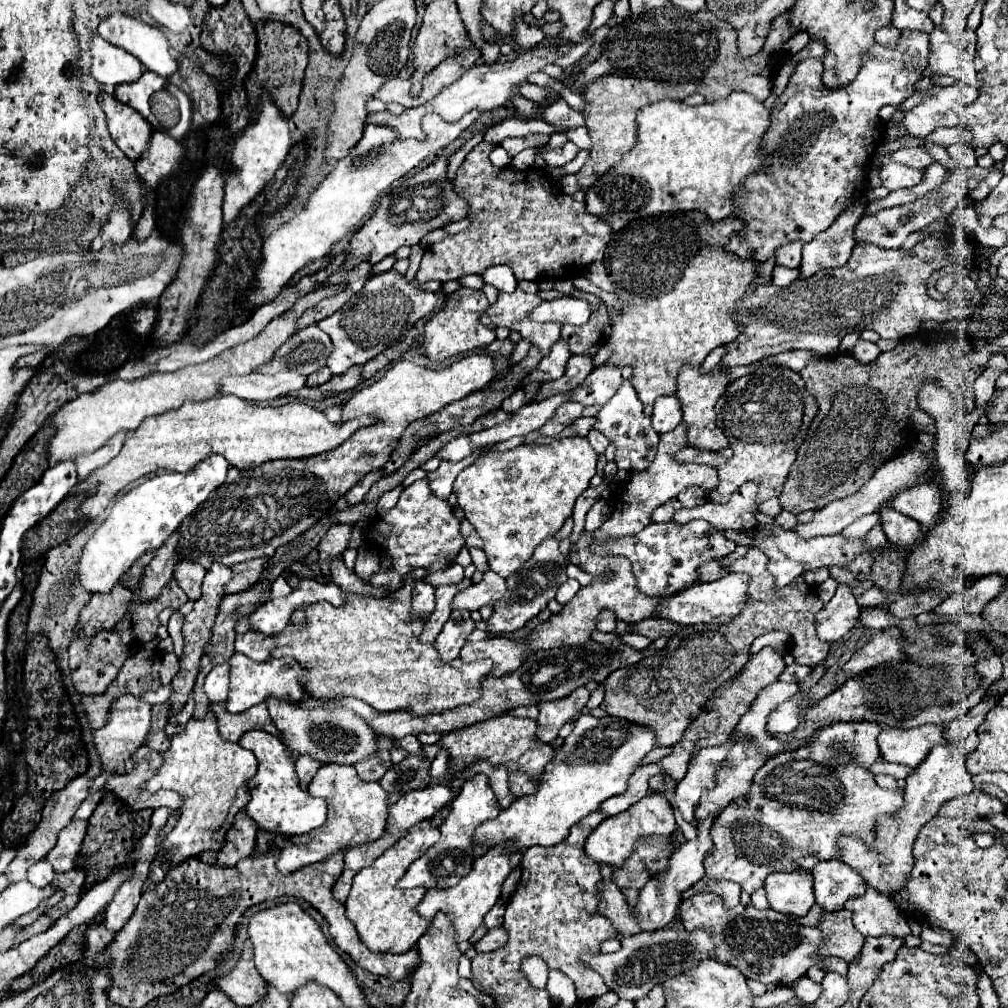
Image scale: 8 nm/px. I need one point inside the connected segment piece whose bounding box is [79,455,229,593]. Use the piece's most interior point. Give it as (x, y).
(144, 517)

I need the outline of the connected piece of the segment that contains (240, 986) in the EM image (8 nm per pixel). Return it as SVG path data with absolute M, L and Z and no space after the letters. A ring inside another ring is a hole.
M245 941L237 965L229 973L215 977L213 981L237 1005L251 1007L261 999L261 995L265 993L265 981L253 965L253 949L249 941Z

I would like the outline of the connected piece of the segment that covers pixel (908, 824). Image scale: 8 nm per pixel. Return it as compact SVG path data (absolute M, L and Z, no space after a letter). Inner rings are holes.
M983 697L983 701L979 705L975 705L967 715L955 719L949 729L953 733L953 743L947 745L937 745L929 751L929 755L923 759L923 763L919 763L919 767L913 769L913 773L905 779L905 805L903 809L899 809L899 815L895 817L883 817L877 823L877 831L875 831L875 843L873 845L865 845L863 841L859 841L857 837L843 837L841 843L841 861L851 865L865 881L871 889L895 897L903 883L907 883L907 877L913 869L913 855L911 855L911 847L913 841L919 833L919 829L933 819L933 815L937 815L937 811L953 797L959 795L969 795L973 791L973 779L965 767L965 755L973 749L973 741L965 739L975 735L977 727L983 723L985 715L989 713L989 709L995 707L999 697Z

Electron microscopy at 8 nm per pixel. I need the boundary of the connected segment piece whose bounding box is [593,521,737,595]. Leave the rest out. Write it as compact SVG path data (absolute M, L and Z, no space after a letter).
M691 521L685 525L669 523L651 523L641 533L633 537L623 537L619 541L599 543L593 547L599 555L623 555L633 563L637 577L637 587L645 595L671 595L697 581L695 569L709 559L723 559L735 551L737 543L723 537L719 529L711 527L707 521Z

